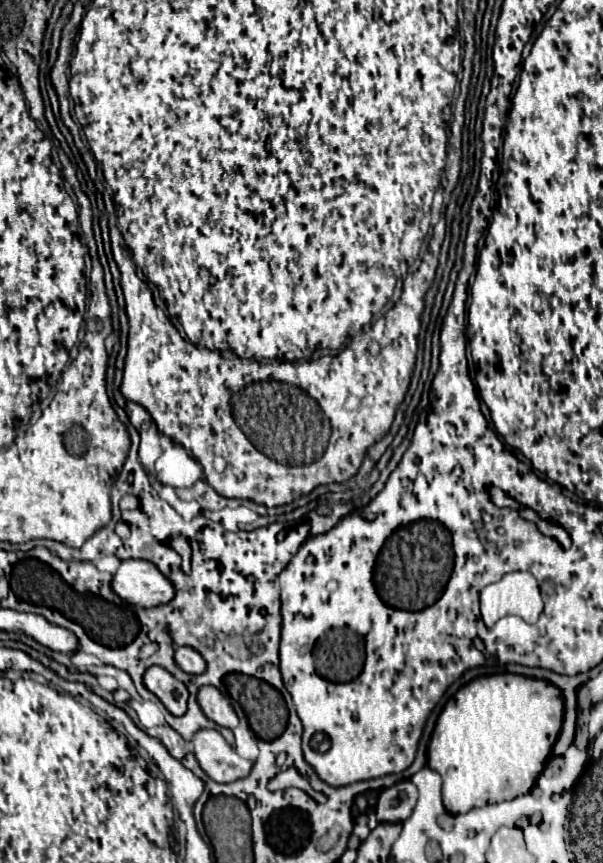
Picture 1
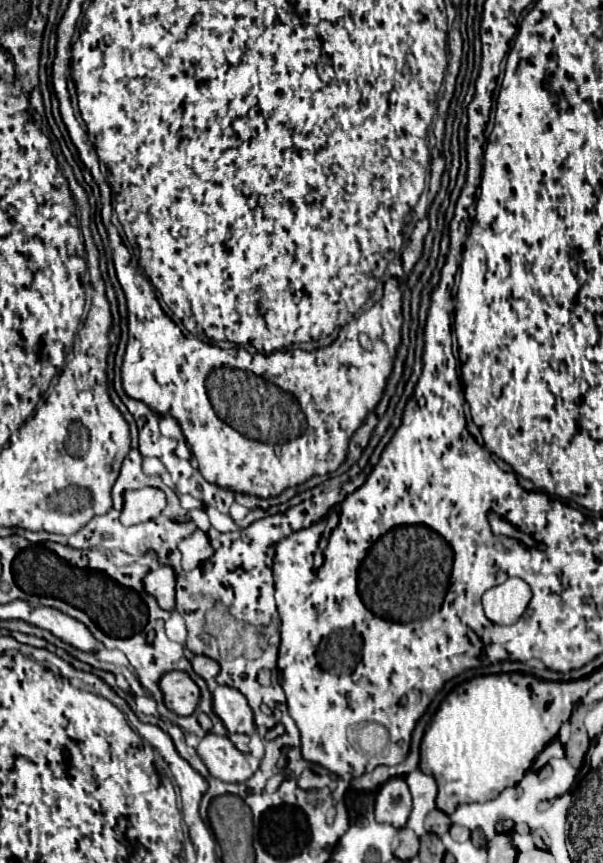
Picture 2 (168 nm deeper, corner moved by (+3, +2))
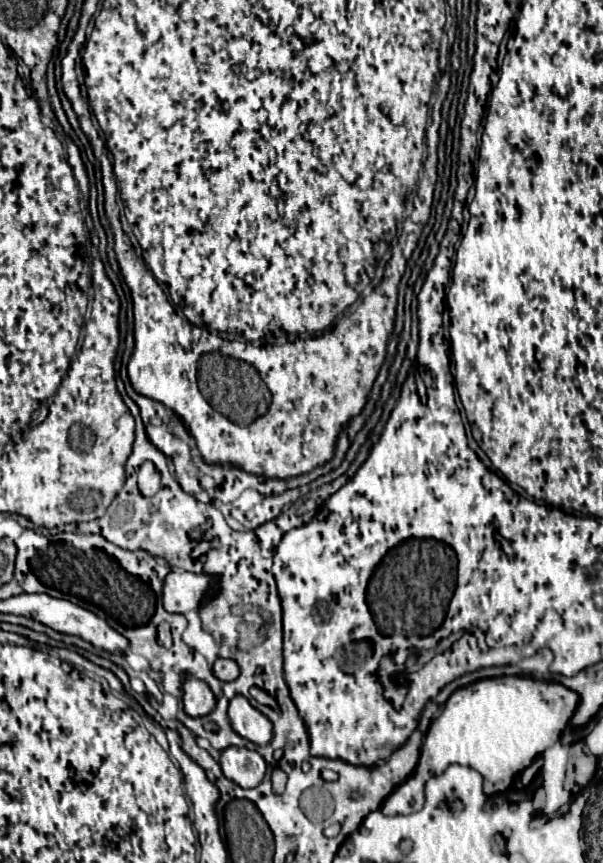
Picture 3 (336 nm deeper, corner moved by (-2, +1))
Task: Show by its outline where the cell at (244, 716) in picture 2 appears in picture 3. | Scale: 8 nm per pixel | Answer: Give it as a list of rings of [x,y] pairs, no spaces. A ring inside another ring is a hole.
[[[242,695],[234,697],[228,705],[228,715],[230,715],[232,729],[240,737],[244,737],[256,745],[266,745],[272,739],[270,719],[266,715],[262,715],[258,709],[254,709],[246,697],[242,697]]]

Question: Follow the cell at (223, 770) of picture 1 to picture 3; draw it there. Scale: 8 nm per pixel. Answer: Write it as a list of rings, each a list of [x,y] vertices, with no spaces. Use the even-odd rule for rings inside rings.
[[[226,747],[220,751],[218,763],[222,773],[236,785],[250,789],[256,787],[266,775],[266,761],[260,753],[246,747]]]

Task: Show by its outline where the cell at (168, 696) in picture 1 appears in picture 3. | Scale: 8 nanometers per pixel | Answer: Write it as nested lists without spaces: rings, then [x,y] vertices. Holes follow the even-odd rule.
[[[188,677],[182,683],[182,703],[184,703],[184,711],[190,717],[202,717],[212,711],[216,697],[204,681],[198,681],[196,677]]]

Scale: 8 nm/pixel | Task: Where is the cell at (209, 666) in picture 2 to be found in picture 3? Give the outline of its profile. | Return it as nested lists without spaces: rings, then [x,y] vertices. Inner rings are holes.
[[[216,659],[212,665],[212,671],[222,682],[234,681],[240,675],[240,669],[238,669],[236,661],[232,661],[232,659]]]

